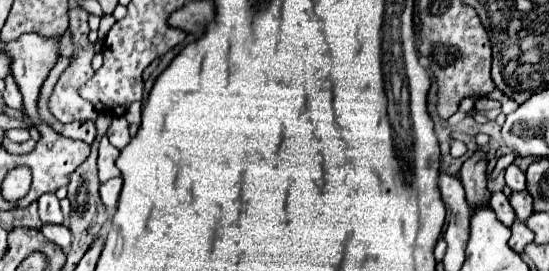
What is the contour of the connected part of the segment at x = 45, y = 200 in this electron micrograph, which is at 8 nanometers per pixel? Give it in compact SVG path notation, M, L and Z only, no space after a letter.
M44 193L38 199L38 213L40 213L42 223L54 223L54 225L64 223L64 215L60 211L60 203L54 193Z

